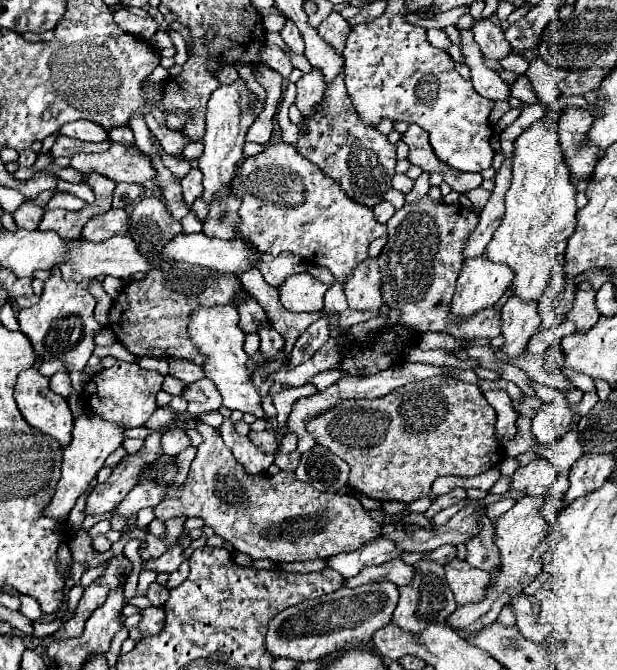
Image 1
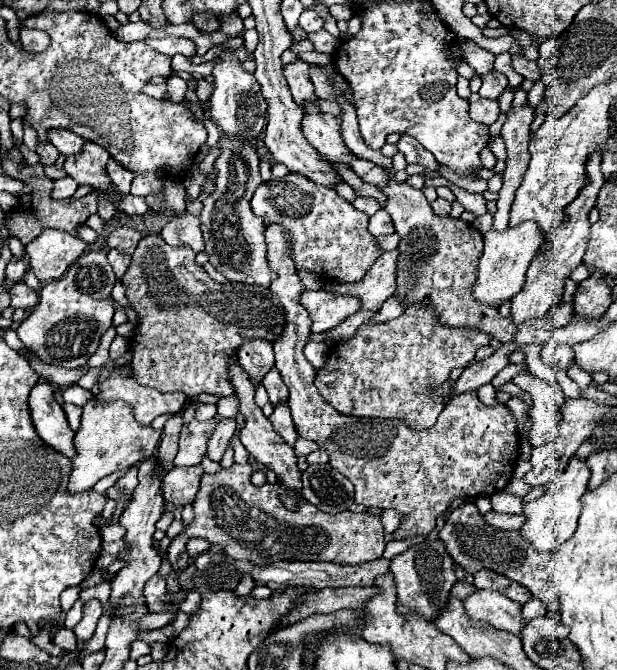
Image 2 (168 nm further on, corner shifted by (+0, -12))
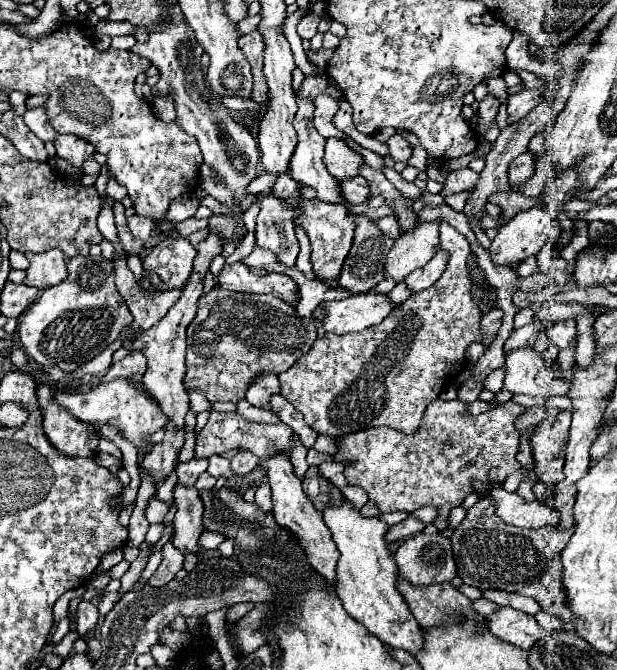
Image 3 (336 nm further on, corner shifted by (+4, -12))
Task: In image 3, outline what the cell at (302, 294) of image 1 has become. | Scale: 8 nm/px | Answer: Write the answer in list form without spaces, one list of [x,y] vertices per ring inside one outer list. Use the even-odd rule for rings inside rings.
[[[354,294],[340,302],[322,302],[318,308],[324,312],[326,332],[334,332],[334,334],[364,330],[372,324],[378,324],[382,318],[386,318],[394,310],[394,306],[388,302],[388,298],[384,294]]]

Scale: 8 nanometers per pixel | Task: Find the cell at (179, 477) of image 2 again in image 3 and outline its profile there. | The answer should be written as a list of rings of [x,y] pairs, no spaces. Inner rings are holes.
[[[202,458],[202,460],[188,460],[188,462],[182,462],[178,468],[176,468],[176,476],[178,476],[178,482],[176,486],[186,486],[186,488],[192,488],[198,480],[198,476],[202,472],[206,472],[208,468],[208,460]]]

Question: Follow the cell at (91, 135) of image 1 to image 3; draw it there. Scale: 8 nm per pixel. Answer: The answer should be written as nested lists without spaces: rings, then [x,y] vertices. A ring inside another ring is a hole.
[[[44,108],[26,110],[26,114],[24,114],[24,122],[26,122],[26,126],[28,126],[40,140],[44,140],[44,142],[48,142],[48,140],[54,142],[56,136],[58,136],[58,132],[52,130],[52,126],[50,126]]]

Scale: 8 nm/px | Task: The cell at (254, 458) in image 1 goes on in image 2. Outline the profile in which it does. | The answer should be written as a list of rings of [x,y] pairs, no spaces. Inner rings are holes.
[[[234,436],[230,444],[234,446],[234,462],[236,462],[236,464],[248,464],[250,456],[248,456],[248,450],[240,444],[240,440]]]

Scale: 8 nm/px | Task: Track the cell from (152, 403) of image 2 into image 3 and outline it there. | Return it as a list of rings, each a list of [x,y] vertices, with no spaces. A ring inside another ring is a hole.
[[[134,350],[124,360],[112,364],[108,368],[108,372],[100,378],[100,384],[108,382],[108,380],[114,380],[114,378],[128,378],[128,380],[132,380],[132,384],[136,388],[146,390],[144,384],[142,384],[142,374],[144,372],[146,372],[146,356],[144,356],[144,352]]]

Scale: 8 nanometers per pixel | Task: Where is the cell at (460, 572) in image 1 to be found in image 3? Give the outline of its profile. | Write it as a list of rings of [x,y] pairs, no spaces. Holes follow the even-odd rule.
[[[498,606],[498,610],[488,616],[488,628],[494,636],[522,650],[528,650],[536,640],[548,634],[536,622],[534,616],[522,614],[522,612],[516,612],[514,608],[504,608],[504,606]]]

